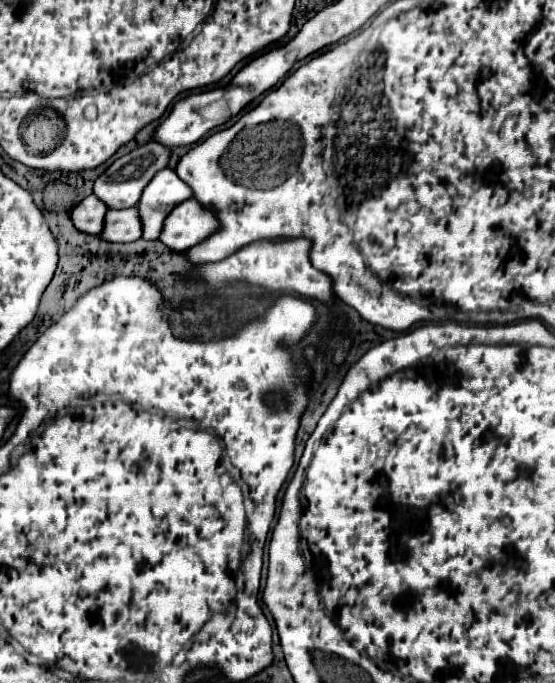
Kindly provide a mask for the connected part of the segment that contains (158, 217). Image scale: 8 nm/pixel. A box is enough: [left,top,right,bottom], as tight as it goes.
[137,169,193,239]

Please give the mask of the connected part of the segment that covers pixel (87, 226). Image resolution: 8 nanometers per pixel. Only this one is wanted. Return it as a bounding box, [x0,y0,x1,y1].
[73,195,107,235]

